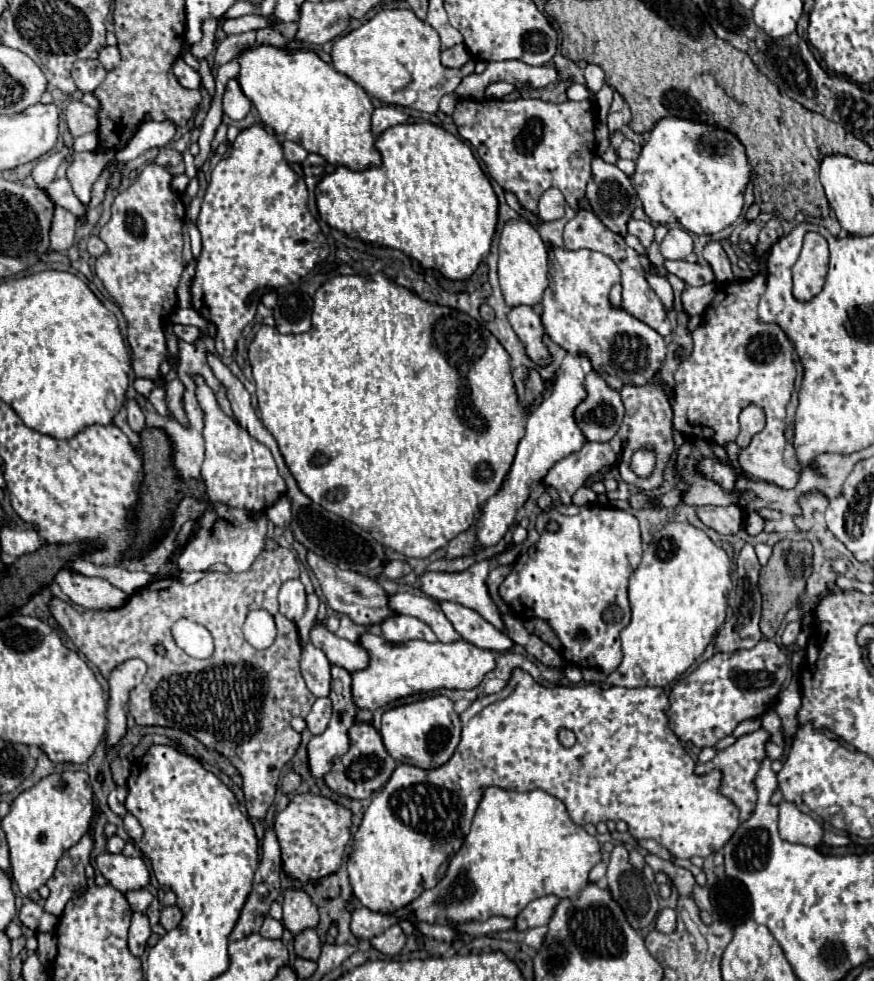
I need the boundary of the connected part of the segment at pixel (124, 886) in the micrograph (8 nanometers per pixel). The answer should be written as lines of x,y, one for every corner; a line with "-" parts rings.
106,851
96,857
96,867
108,879
108,883
122,893
142,889
150,881
150,873
146,871
148,867
140,857
124,857

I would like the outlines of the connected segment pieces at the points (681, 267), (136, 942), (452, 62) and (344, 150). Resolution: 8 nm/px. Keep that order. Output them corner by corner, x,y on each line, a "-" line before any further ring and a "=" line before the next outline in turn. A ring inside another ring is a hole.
666,261
664,263
668,273
674,273
688,285
706,285
714,283
714,273
710,267
702,267
698,263
688,263
688,261
=
134,913
132,915
132,925
130,925
130,935
128,935
128,949
132,955
142,957
146,949
146,941
150,937
150,923
144,913
=
454,45
454,47
442,51
442,63
446,67
462,67
468,61
470,61
470,53
468,53
466,45
=
254,45
238,55
238,65
240,65
238,83
244,95
252,101
252,105
260,113
262,123
268,125
280,141
286,139
296,141
306,151
322,155
328,163
342,165
352,171
362,171
380,165
380,153
374,147
374,137
370,131
370,115
374,111
374,105
368,93
350,77
336,71
318,53
290,51
286,47
274,47
274,45

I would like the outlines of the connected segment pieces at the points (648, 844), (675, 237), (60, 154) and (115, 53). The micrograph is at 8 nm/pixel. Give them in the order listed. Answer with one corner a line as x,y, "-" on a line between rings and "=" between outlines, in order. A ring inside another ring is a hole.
643,839
639,840
638,844
644,850
647,850
649,853
659,856
661,859
666,861
674,861
674,857
670,855
666,849
664,849
658,842
653,839
=
670,229
660,243
664,259
686,259
692,253
692,237
684,229
=
62,149
62,151
56,151
56,153
52,155
52,159
40,161
40,163
34,167
32,179
38,183
38,187
44,189
44,187
48,187
48,185
54,181
56,169
58,169
58,165
60,165
64,159
66,159
66,153
64,153
64,149
=
104,47
100,51
98,59
100,59
100,63
104,65
106,71
112,71
120,63
120,51
118,51
118,47

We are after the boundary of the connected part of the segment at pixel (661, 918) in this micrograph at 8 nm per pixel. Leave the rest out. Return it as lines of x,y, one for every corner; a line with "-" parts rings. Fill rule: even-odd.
662,909
656,919
656,929
660,933
672,933
676,927
676,911
674,909

